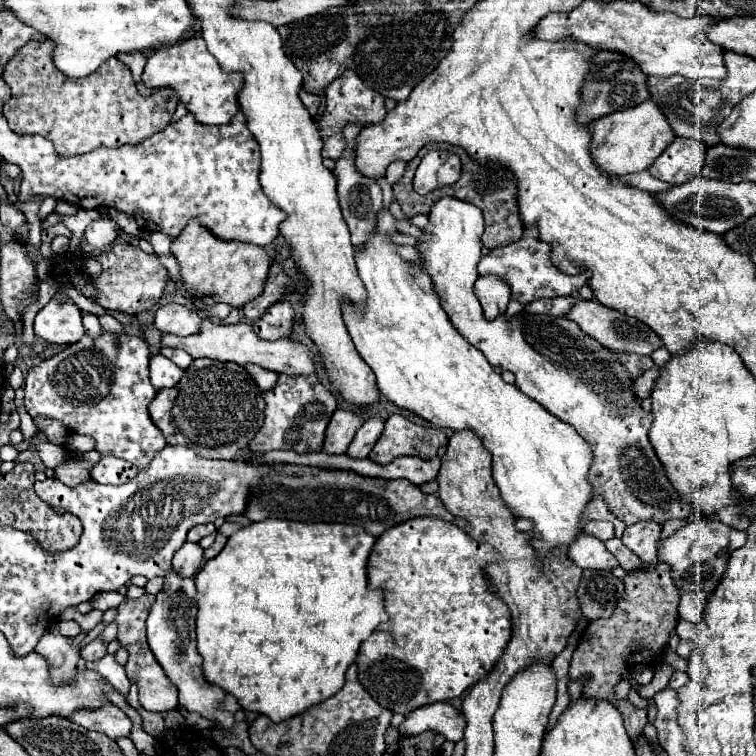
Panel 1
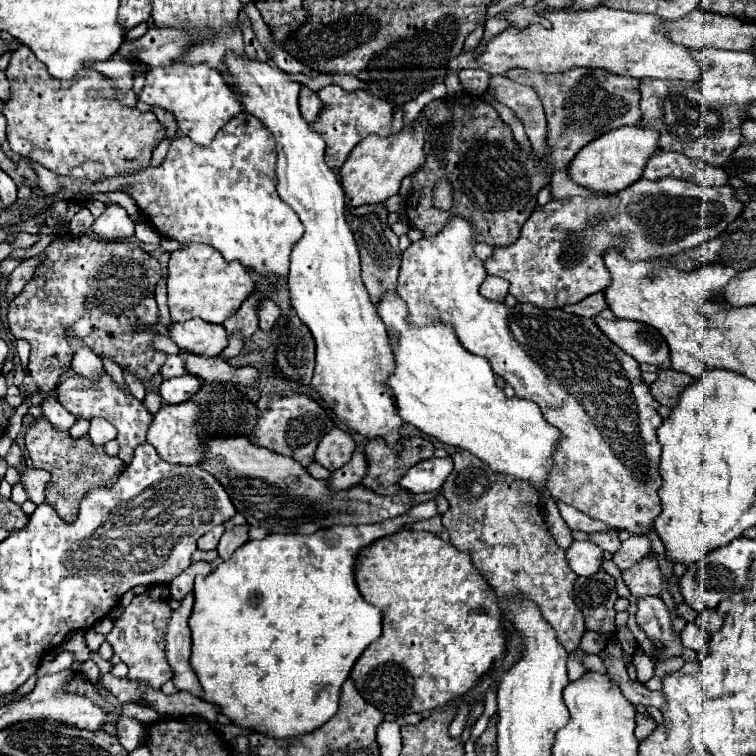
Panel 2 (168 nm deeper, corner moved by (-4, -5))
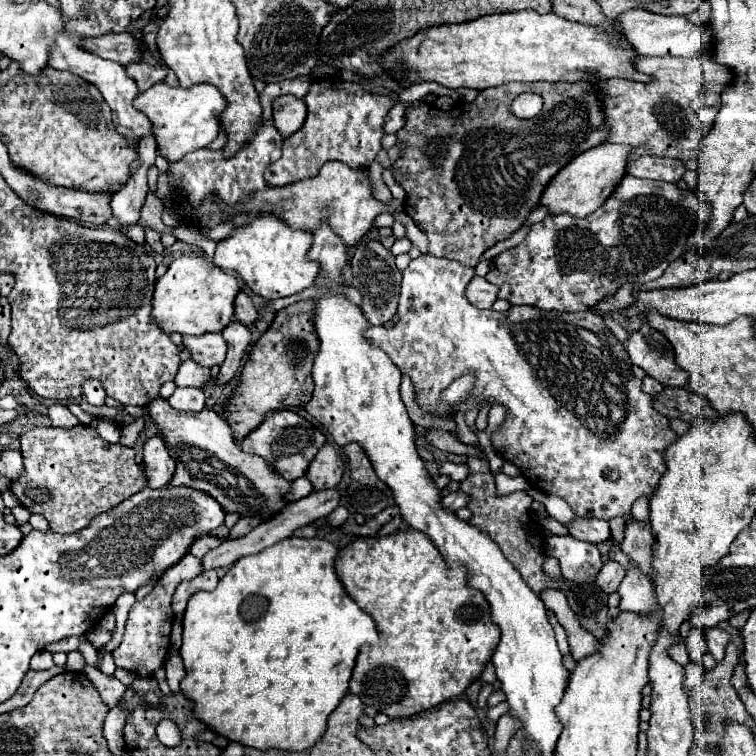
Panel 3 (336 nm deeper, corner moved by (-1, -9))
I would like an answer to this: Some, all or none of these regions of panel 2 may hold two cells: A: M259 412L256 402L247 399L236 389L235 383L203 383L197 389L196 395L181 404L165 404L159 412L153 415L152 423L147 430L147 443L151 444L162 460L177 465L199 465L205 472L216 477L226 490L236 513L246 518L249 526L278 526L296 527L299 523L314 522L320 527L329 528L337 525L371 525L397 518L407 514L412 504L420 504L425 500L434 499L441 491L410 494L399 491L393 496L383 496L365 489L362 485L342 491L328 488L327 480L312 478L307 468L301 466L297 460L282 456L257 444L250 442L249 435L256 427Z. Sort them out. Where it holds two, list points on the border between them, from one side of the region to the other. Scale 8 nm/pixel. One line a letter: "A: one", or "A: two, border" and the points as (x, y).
A: two, border (248, 437), (240, 435), (205, 438), (202, 441), (205, 454), (199, 464)

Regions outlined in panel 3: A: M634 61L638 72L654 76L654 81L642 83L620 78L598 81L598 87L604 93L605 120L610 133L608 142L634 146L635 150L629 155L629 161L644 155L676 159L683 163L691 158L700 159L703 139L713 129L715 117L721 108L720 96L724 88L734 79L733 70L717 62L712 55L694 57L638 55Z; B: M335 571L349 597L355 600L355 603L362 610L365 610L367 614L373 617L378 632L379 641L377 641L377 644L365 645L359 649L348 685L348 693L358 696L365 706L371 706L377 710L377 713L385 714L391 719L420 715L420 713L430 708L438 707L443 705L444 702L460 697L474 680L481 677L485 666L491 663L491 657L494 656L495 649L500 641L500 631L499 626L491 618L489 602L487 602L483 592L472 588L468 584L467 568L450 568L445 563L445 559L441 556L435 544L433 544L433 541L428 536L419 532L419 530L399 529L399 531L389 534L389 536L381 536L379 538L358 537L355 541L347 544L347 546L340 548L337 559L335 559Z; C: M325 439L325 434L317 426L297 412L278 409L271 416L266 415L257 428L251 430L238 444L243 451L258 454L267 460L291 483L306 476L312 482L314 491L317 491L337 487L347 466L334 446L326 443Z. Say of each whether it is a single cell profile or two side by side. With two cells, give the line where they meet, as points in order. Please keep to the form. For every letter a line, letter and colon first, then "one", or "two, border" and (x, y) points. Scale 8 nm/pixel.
A: one
B: one
C: two, border (325, 442), (316, 451), (304, 475)

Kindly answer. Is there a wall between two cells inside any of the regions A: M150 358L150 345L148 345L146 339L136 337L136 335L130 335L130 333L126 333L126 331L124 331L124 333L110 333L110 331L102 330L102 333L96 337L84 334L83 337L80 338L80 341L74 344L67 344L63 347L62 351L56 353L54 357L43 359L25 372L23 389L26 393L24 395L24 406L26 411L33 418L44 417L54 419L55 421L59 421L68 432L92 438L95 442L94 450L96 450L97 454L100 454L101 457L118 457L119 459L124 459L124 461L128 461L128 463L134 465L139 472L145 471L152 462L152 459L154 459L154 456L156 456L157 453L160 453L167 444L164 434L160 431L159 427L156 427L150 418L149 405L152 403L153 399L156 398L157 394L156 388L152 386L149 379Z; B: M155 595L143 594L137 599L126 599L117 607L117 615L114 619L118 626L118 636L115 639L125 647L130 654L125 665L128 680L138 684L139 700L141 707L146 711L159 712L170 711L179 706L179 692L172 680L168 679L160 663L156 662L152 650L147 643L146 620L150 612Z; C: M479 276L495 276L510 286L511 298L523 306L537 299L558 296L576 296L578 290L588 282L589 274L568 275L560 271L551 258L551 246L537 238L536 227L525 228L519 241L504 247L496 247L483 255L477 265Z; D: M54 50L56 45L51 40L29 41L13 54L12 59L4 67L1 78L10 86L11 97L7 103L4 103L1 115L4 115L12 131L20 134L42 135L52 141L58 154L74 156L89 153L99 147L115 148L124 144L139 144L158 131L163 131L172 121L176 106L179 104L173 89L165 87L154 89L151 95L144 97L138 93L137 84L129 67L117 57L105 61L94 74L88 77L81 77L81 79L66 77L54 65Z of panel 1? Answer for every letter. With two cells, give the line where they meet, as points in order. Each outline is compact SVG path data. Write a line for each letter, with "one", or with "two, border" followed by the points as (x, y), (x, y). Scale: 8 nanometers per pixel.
A: one
B: one
C: one
D: one

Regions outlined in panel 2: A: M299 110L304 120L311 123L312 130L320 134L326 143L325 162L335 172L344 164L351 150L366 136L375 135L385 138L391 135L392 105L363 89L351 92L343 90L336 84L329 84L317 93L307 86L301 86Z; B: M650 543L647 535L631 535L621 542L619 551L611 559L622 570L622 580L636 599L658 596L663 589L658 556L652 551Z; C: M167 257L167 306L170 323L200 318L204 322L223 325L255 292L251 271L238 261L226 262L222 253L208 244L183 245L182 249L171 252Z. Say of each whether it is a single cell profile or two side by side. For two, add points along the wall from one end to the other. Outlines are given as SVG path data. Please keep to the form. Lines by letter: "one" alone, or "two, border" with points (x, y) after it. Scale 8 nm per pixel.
A: two, border (317, 93), (316, 95), (321, 101), (321, 107), (311, 123)
B: two, border (651, 550), (647, 556), (622, 571)
C: one

